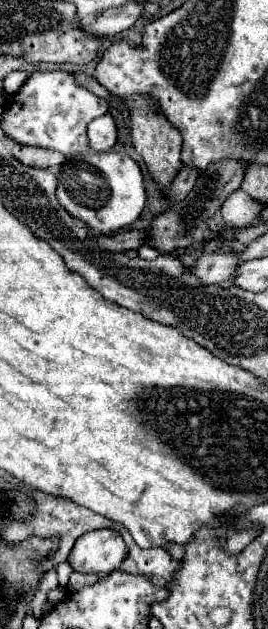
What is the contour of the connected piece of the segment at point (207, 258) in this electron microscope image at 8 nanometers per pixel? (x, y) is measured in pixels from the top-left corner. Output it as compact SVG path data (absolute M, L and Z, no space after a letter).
M221 250L221 252L213 252L213 254L203 254L191 270L193 270L193 274L197 274L197 278L201 282L213 284L213 282L233 280L237 276L237 268L239 268L237 254Z

